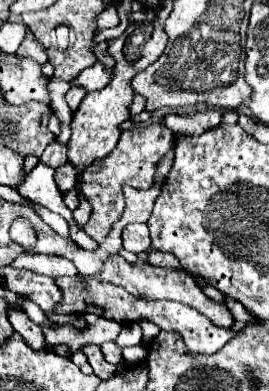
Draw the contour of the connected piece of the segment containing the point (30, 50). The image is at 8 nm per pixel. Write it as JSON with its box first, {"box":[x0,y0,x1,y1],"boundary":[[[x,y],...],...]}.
{"box":[16,32,48,64],"boundary":[[[28,32],[28,34],[26,34],[26,38],[24,38],[22,46],[16,50],[16,56],[18,56],[18,58],[32,58],[32,60],[36,60],[38,64],[46,64],[46,62],[48,62],[46,52],[44,52],[44,50],[42,50],[42,46],[34,40],[32,32]]]}

